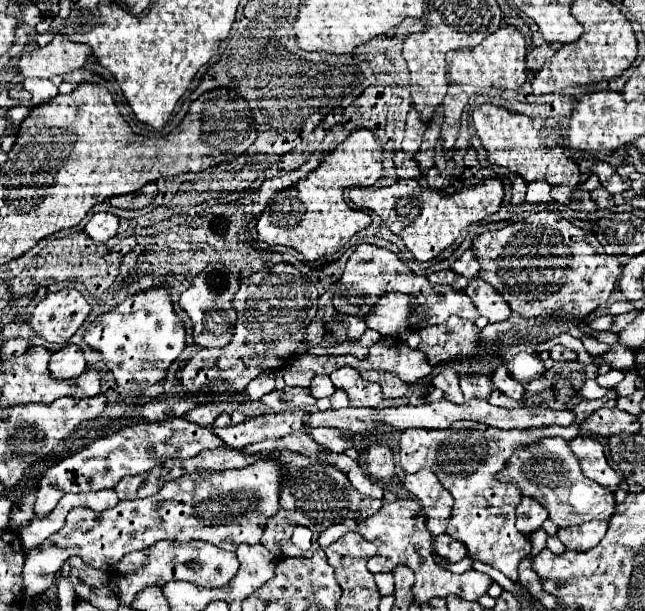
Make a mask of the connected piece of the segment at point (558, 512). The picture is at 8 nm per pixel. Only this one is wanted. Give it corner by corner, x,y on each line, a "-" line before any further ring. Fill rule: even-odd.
545,437
537,443
531,443
529,447
525,445
515,449
515,453
509,457
507,465
495,475
495,479
517,485
523,497
535,497
535,501
547,507
549,517
557,527
581,525
591,519
607,521
613,515
613,493
583,477
583,471
579,469
579,459
571,451
569,443
561,437

